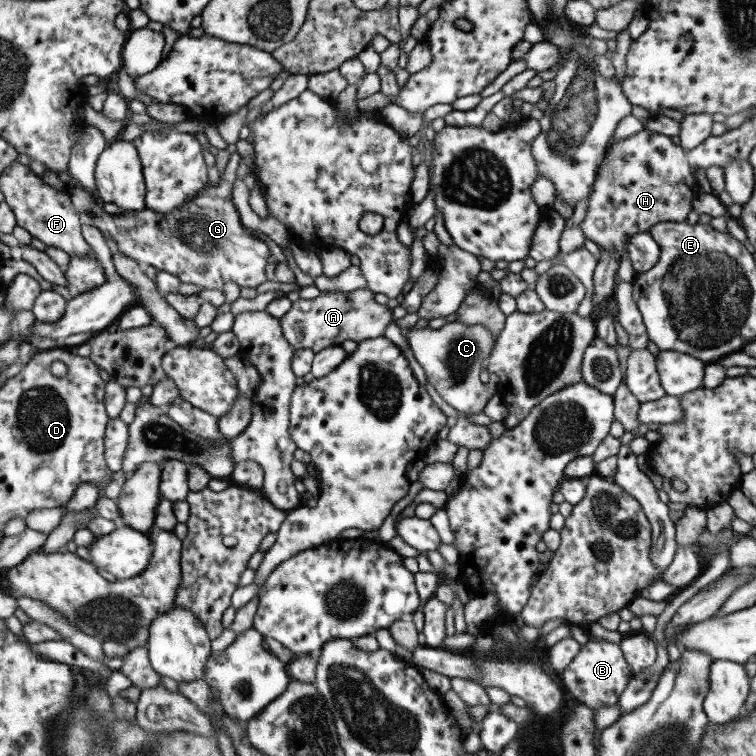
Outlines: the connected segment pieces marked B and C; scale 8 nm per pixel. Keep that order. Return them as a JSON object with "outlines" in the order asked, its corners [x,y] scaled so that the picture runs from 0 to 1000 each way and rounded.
{"outlines":[[[[779,844],[774,852],[767,854],[761,870],[739,892],[750,915],[763,929],[783,938],[811,934],[837,893],[824,870],[819,853],[798,845],[784,847],[784,844]]],[[[602,423],[578,435],[566,431],[549,435],[544,430],[533,434],[532,440],[546,474],[560,488],[565,507],[589,533],[608,549],[638,545],[652,517],[651,508],[634,504],[634,495],[643,487],[646,471],[653,456],[652,443],[647,442],[642,430],[618,430]]]]}

